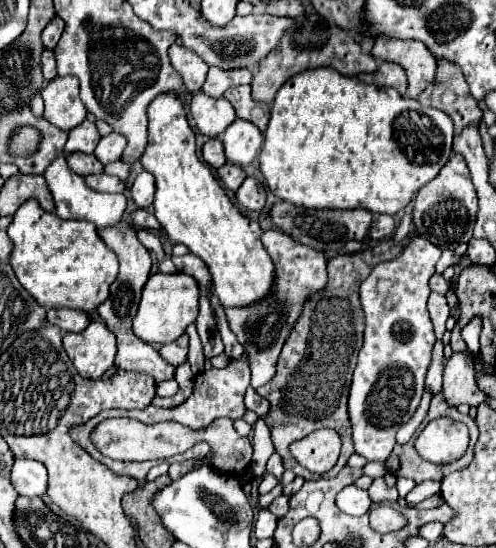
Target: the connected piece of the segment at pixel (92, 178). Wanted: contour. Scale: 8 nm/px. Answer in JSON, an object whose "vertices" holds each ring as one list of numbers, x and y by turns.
{"vertices":[[88,175,86,177,86,185,92,187,94,191,102,191,102,193,122,193,126,189,126,185,114,177,114,175]]}

